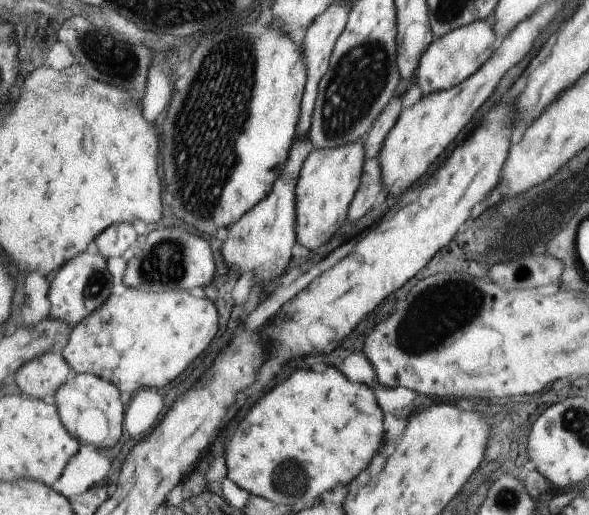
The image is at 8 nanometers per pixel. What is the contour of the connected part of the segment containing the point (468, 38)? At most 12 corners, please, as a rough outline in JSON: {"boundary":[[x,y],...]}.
{"boundary":[[491,20],[434,42],[421,56],[422,98],[462,85],[492,54]]}

